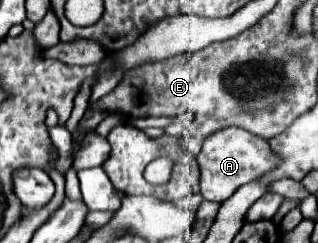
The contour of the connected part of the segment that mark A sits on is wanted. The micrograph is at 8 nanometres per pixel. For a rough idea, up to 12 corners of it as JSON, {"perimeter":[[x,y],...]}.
{"perimeter":[[211,133],[197,155],[203,199],[223,203],[275,169],[265,139]]}

